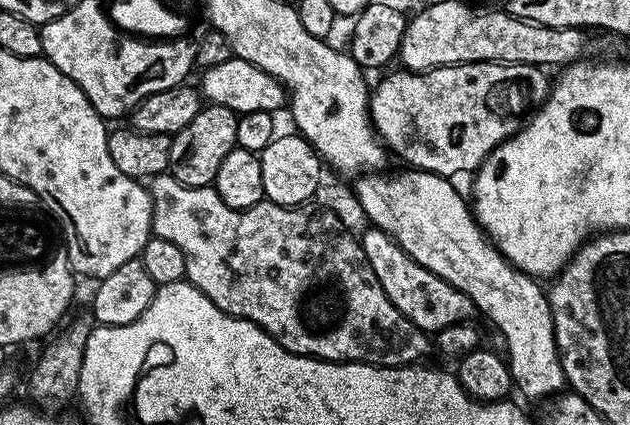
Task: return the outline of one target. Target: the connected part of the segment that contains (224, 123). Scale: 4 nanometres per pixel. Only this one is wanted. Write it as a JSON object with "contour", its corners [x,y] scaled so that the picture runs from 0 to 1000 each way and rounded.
{"contour":[[[329,245],[317,252],[314,268],[294,296],[294,306],[271,322],[268,353],[268,409],[302,442],[325,442],[340,435],[344,400],[351,400],[351,381],[357,381],[357,362],[376,346],[376,287],[379,273],[349,245]]]}

